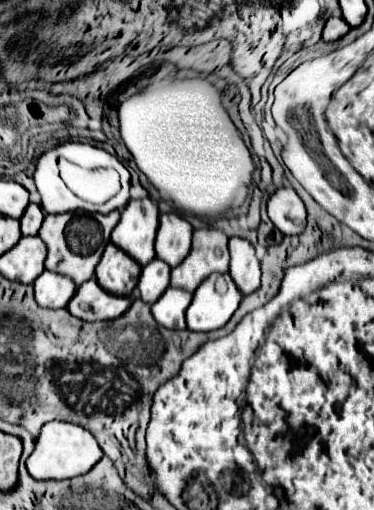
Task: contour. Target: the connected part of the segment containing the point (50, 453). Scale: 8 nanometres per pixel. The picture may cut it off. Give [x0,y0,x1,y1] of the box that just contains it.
[27,421,103,481]

